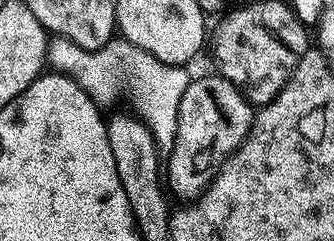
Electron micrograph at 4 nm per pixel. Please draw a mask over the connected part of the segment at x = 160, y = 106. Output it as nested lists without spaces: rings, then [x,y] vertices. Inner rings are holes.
[[[52,36],[47,47],[47,59],[54,72],[65,73],[72,77],[94,99],[96,105],[106,107],[128,101],[131,104],[130,112],[147,125],[160,154],[166,155],[171,152],[177,135],[177,107],[180,106],[181,95],[185,93],[189,80],[189,74],[186,73],[188,70],[184,66],[171,65],[168,61],[149,55],[149,51],[130,45],[122,39],[112,39],[100,49],[82,49],[80,45],[69,39]]]

